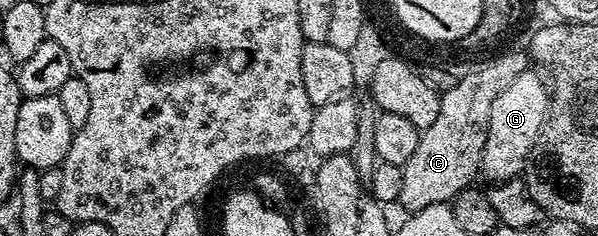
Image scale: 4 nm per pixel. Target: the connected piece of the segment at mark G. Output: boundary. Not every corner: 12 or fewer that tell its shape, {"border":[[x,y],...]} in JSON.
{"border":[[533,68],[492,103],[481,176],[523,176],[551,90]]}

